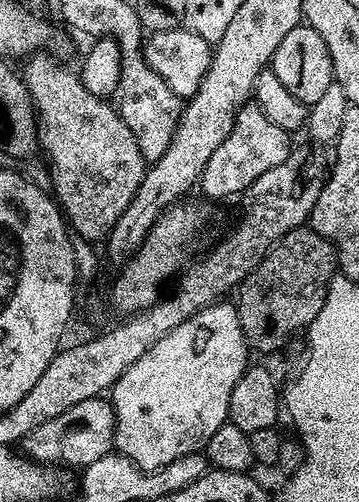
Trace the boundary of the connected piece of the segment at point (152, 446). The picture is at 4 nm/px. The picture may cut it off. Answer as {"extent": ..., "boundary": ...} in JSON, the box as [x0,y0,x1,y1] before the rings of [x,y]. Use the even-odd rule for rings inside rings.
{"extent":[108,300,248,470],"boundary":[[[219,300],[184,320],[168,336],[156,340],[132,368],[115,380],[108,398],[114,408],[114,450],[139,470],[159,470],[180,456],[205,451],[212,432],[216,432],[230,416],[232,388],[248,368],[248,347],[240,328],[237,305]]]}

